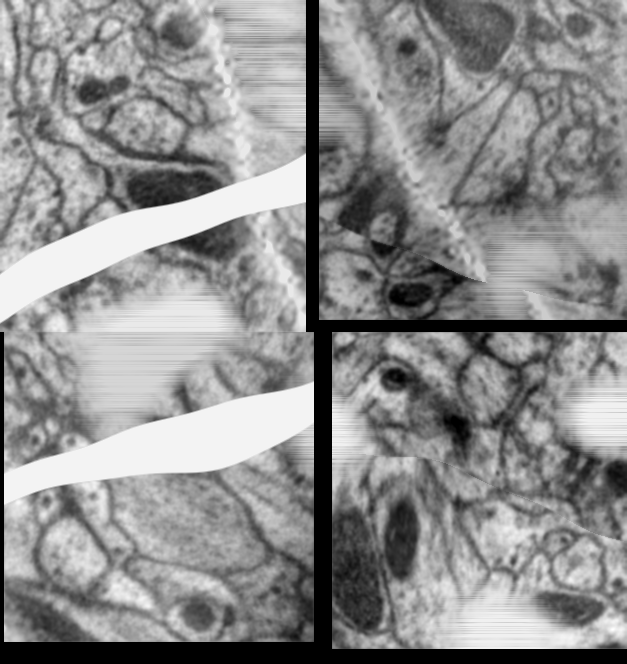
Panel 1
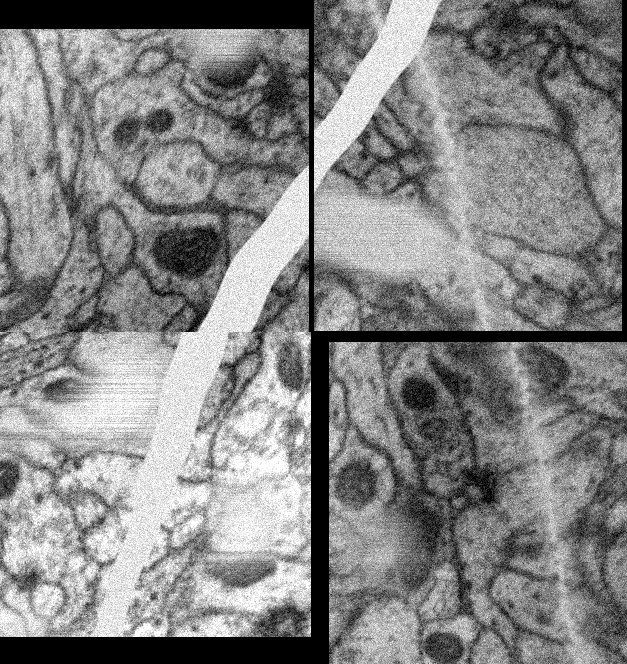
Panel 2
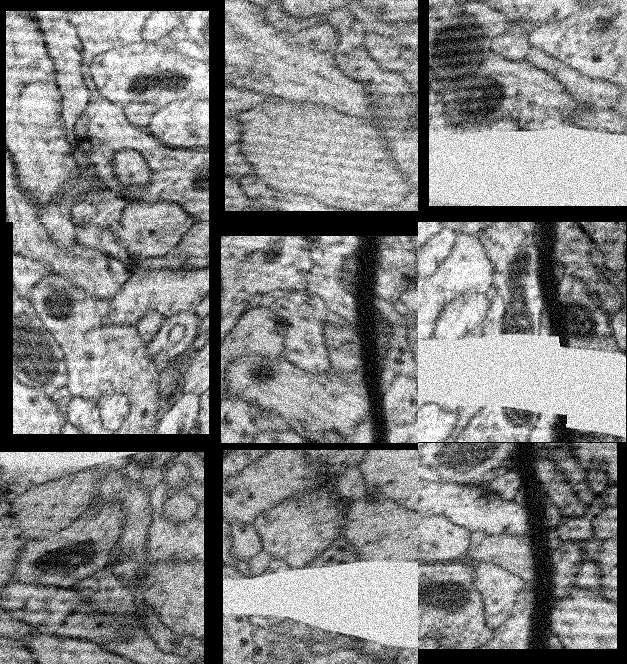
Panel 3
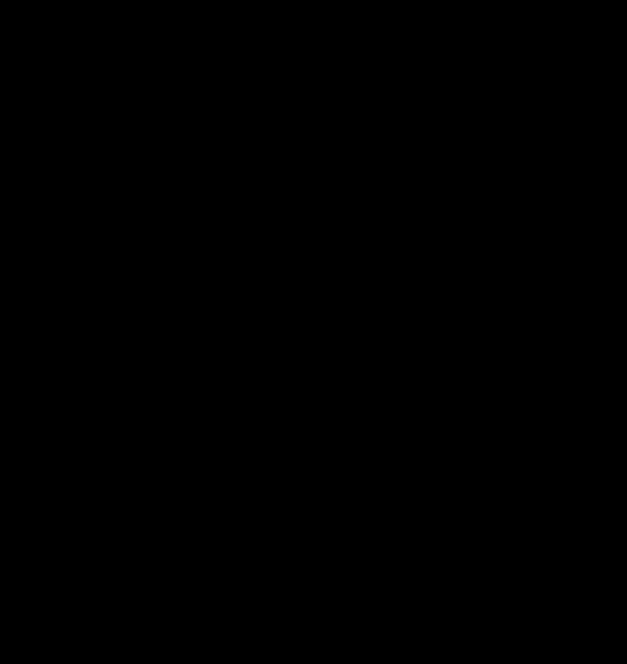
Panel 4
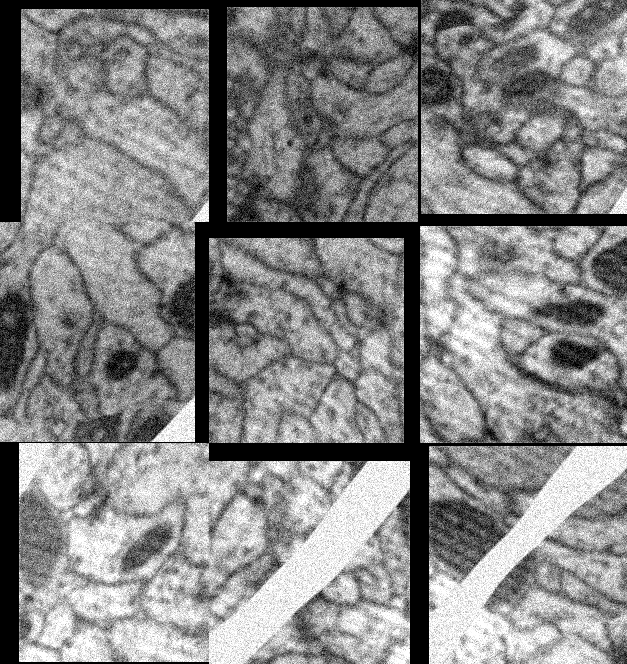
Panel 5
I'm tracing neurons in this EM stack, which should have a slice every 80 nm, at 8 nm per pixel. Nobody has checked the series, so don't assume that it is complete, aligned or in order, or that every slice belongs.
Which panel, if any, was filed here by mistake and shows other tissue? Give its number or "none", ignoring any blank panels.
none

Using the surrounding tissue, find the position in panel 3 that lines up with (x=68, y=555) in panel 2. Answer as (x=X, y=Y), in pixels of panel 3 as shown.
(x=127, y=368)

